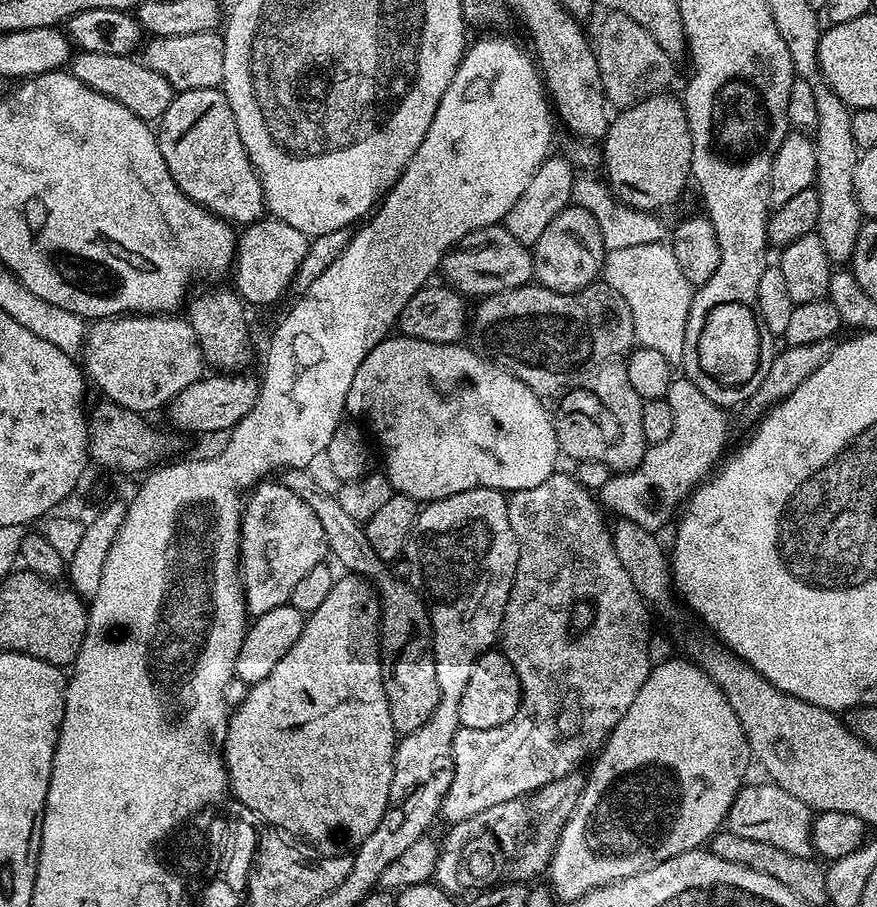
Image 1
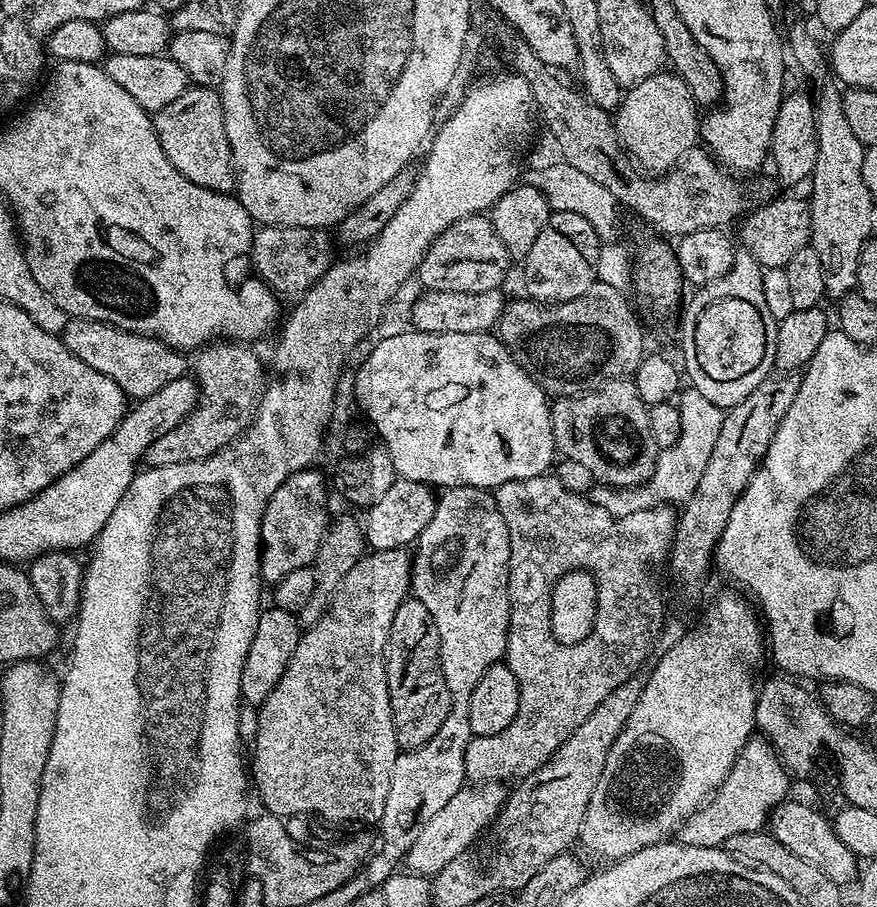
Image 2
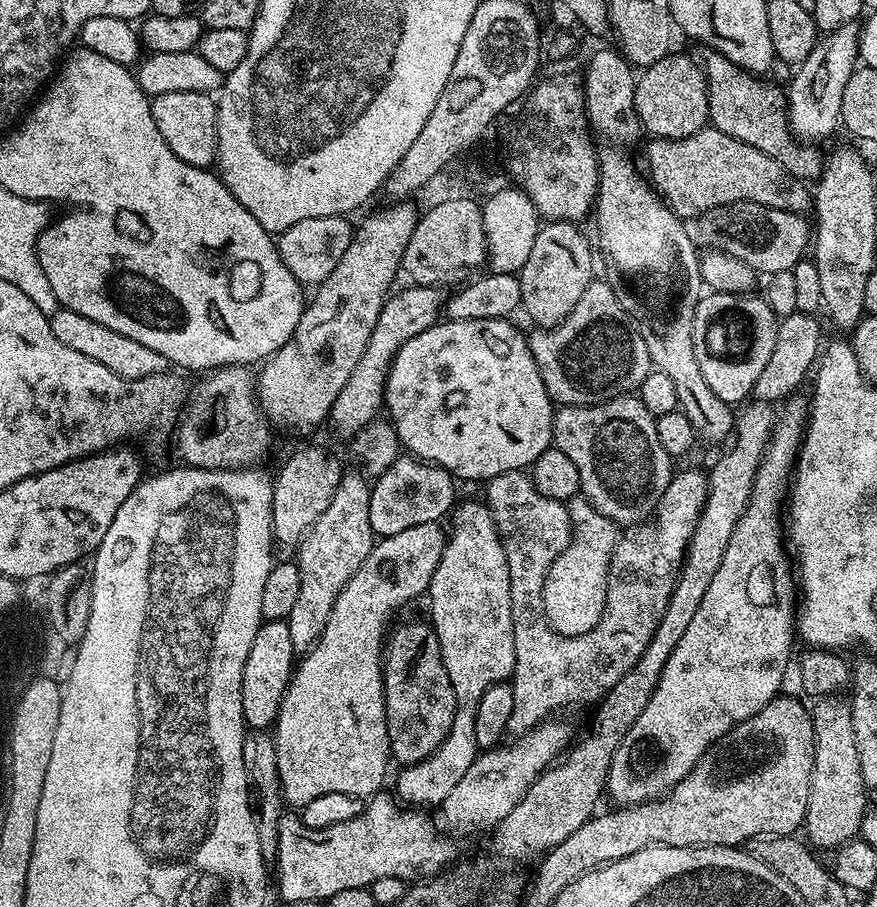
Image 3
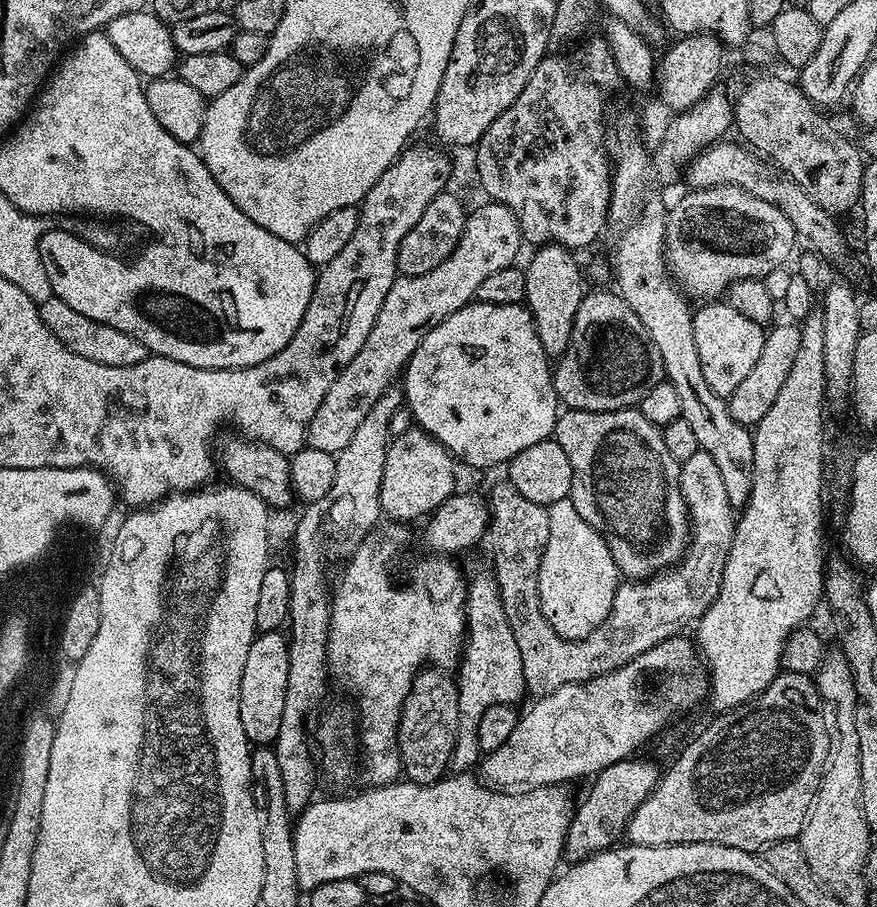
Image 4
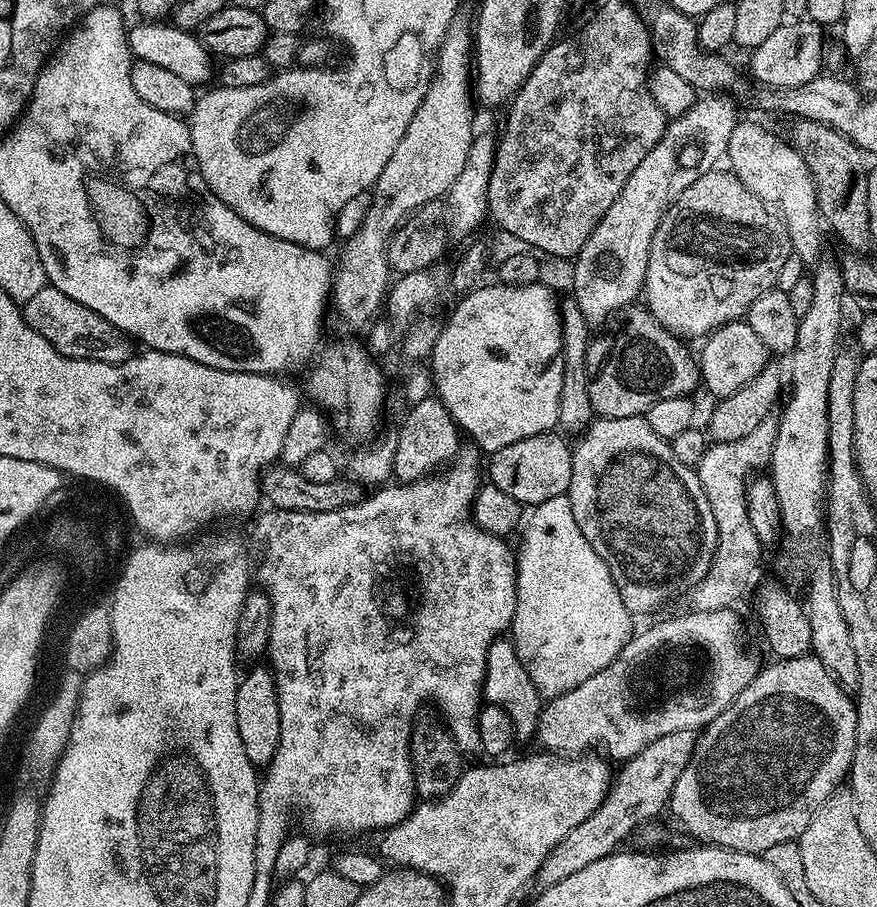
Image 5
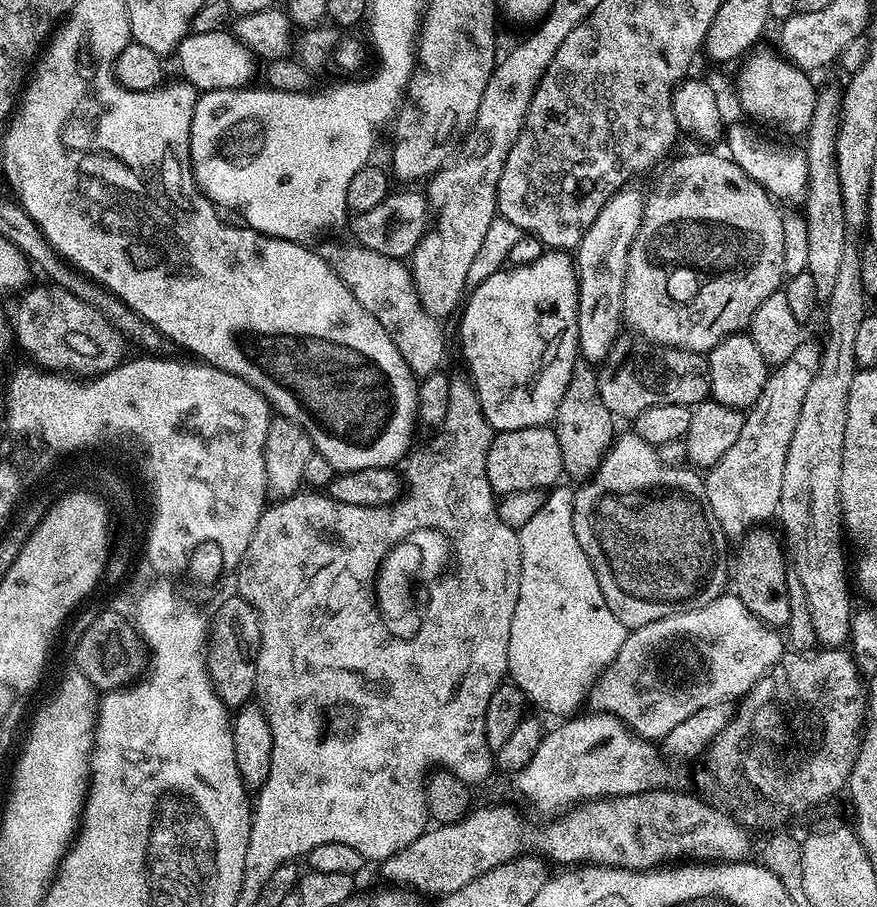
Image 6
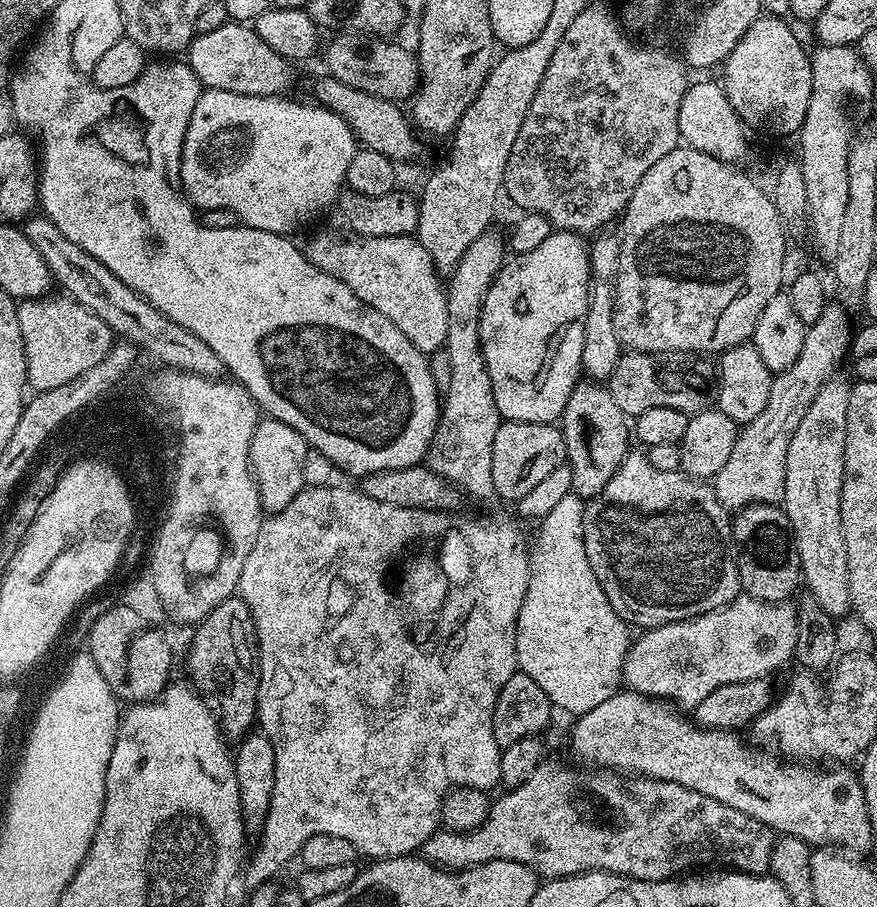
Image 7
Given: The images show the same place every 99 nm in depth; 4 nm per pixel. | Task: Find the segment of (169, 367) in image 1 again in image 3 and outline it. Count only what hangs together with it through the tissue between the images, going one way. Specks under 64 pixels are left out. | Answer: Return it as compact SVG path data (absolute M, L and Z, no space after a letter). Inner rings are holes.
M57 307L50 316L50 330L58 342L70 346L70 350L78 350L78 354L86 354L86 358L94 358L94 362L102 362L102 366L114 370L122 378L137 380L150 374L158 374L169 367L166 358L150 346L142 346L142 342L134 342L134 338L126 338L126 334L118 334L118 330L110 330L110 326L102 326L102 322L94 322L83 314L74 314L74 310Z

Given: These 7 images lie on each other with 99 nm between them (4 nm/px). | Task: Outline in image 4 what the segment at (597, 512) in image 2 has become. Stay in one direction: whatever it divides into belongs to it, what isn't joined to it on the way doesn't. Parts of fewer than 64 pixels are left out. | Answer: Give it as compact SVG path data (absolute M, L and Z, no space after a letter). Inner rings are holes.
M698 451L680 465L680 493L688 507L690 521L690 543L684 559L643 582L621 582L616 587L610 614L585 640L562 638L542 614L538 570L548 537L547 507L522 498L507 482L494 485L492 493L487 493L492 540L490 568L496 577L506 622L510 622L510 630L514 630L518 654L522 654L524 687L533 697L550 694L558 690L558 686L581 684L583 680L626 666L626 662L638 658L638 654L650 650L650 646L681 635L687 624L695 625L714 598L718 598L738 516L730 498L726 498L722 474L718 474L718 466L710 454Z

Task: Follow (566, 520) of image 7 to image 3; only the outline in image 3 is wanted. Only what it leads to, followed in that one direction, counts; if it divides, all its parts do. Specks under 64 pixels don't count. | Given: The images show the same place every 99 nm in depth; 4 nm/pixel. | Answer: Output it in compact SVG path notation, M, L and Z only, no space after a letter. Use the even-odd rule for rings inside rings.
M582 494L572 496L566 503L572 519L572 540L548 567L544 579L544 613L554 632L563 636L581 636L594 630L598 618L602 618L608 589L608 567L616 548L618 525L602 515Z

